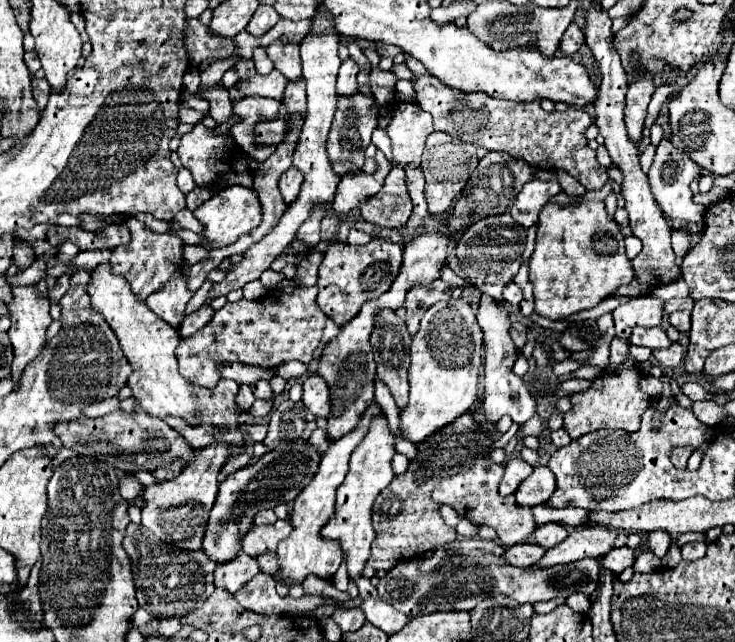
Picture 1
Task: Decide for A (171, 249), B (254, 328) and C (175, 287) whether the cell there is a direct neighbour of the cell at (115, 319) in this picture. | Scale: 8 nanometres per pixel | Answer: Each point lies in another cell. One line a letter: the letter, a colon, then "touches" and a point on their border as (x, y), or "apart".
A: touches (126, 282)
B: touches (189, 378)
C: touches (158, 315)

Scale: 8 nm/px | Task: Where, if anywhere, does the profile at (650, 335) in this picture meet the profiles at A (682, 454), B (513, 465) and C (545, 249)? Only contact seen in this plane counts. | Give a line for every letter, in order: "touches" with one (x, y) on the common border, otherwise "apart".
A: apart
B: apart
C: apart

